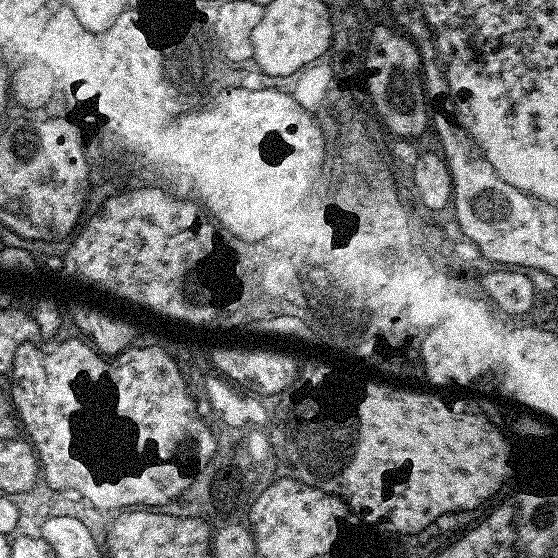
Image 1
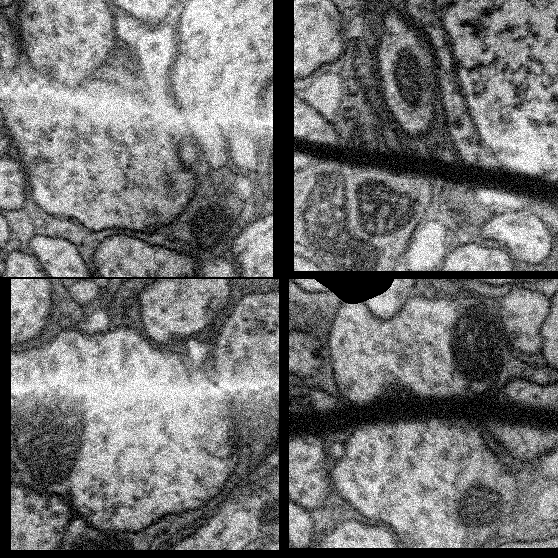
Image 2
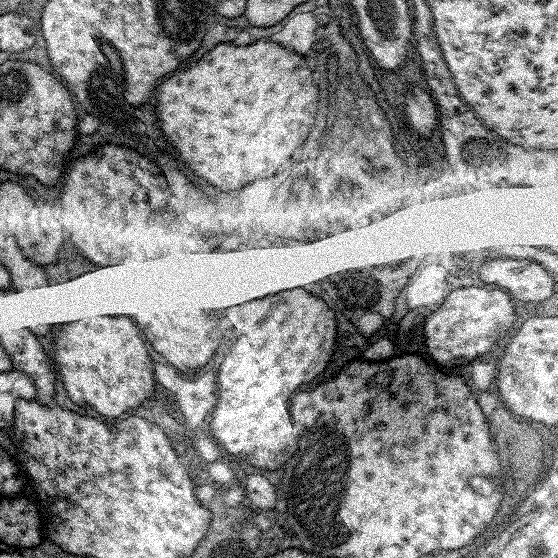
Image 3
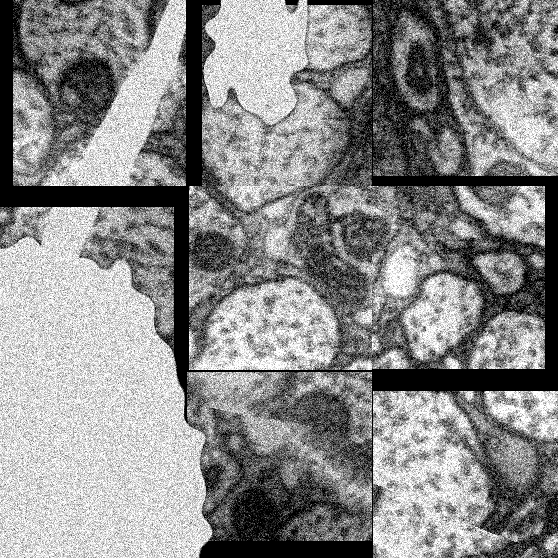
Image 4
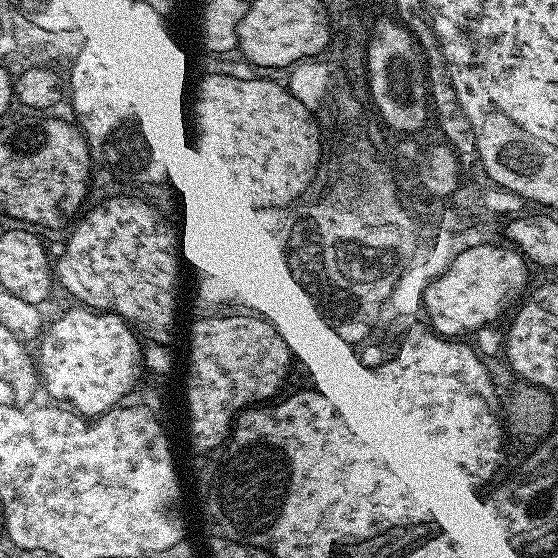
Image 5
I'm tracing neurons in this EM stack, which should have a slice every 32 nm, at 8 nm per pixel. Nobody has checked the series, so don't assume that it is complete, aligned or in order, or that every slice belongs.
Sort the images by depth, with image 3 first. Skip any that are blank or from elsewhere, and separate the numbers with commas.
3, 2, 5, 4, 1

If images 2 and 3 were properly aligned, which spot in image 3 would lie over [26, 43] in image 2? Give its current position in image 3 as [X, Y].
[63, 372]

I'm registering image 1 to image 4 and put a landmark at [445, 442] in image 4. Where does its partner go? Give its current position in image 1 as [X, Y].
[462, 413]

